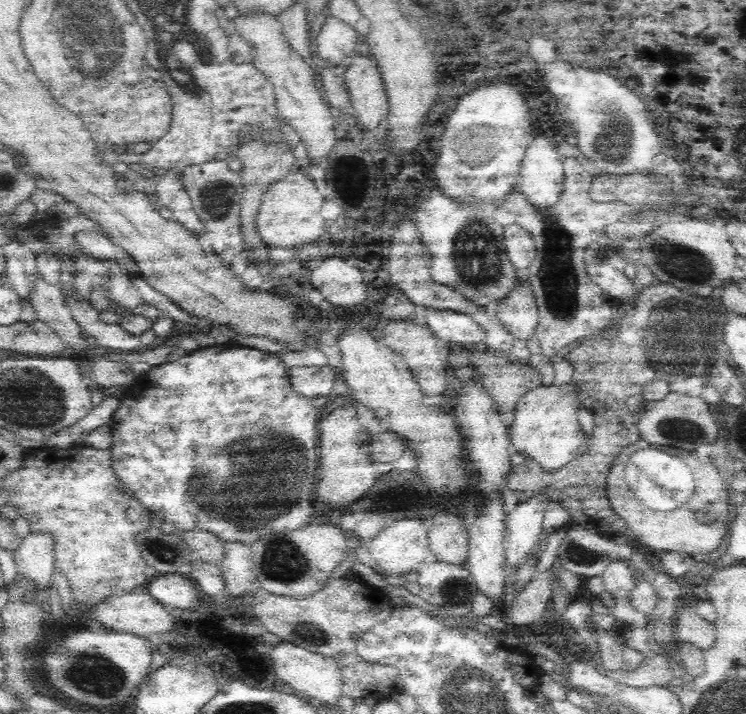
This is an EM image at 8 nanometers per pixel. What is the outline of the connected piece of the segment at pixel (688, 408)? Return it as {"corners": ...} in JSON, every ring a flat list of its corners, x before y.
{"corners":[[669,392,655,401,645,401,638,417,639,435,648,444,661,444,694,451,696,444,712,444,718,438,718,426,712,418,714,406,700,396]]}

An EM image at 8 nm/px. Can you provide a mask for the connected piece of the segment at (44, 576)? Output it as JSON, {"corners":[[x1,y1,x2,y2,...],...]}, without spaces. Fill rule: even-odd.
{"corners":[[30,532,12,552,17,574,31,582,38,593,52,585,54,566,53,536,49,532]]}

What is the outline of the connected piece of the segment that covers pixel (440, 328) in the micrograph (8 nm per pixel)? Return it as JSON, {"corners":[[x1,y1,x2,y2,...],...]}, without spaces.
{"corners":[[426,308,426,325,433,332,433,335,438,339,451,344,453,347,456,344,467,345,468,349,474,344,484,341,485,331,481,330,475,320,468,314,457,313,453,310]]}

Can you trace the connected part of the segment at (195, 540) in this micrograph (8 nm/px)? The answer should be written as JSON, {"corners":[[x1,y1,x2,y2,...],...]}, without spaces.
{"corners":[[194,528,184,532,182,539,188,545,193,560,212,563,220,567,222,556,224,556,224,543,217,536]]}

